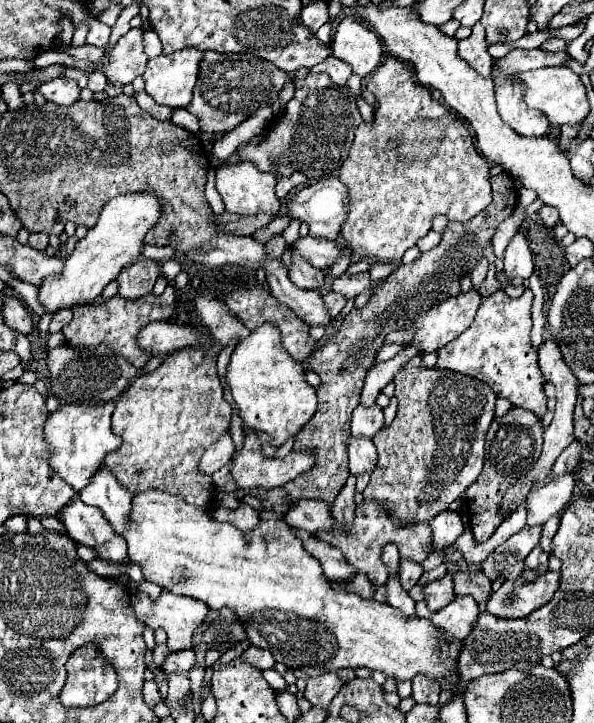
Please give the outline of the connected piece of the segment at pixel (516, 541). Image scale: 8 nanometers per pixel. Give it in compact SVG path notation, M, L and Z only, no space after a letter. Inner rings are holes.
M541 526L533 528L523 528L521 532L513 534L507 542L503 542L483 564L481 570L483 574L493 582L497 578L509 580L509 578L519 578L523 570L523 560L527 554L539 544L541 540Z

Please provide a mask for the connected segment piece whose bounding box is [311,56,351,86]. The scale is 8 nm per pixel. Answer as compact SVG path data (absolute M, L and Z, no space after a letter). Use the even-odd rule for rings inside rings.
M329 56L325 62L313 66L311 73L329 74L331 80L333 80L337 86L345 86L347 80L349 80L349 76L351 76L351 68L349 68L349 64L337 60L335 56Z

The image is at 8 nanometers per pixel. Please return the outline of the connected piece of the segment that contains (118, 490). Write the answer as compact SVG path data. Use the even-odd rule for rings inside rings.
M101 466L93 474L89 486L85 486L79 494L87 506L101 508L113 530L121 534L121 528L125 528L125 516L129 516L131 494L117 482L107 466Z

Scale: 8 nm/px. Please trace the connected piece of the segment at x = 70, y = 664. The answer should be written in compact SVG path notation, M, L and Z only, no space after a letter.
M87 644L67 660L67 682L59 696L65 706L95 706L117 688L117 674L105 664L95 644Z

